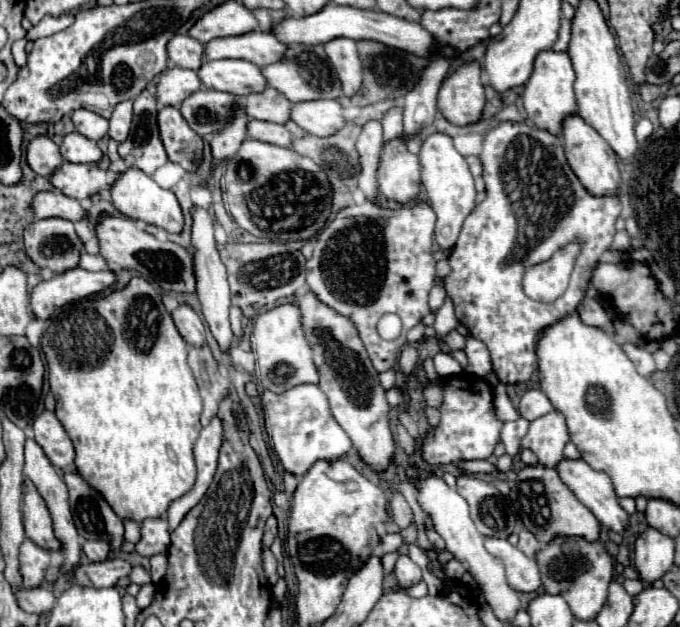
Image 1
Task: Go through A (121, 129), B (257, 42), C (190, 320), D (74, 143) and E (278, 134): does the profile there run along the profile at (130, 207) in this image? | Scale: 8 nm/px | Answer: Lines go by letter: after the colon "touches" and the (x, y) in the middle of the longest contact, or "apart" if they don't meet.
A: apart
B: apart
C: apart
D: apart
E: apart

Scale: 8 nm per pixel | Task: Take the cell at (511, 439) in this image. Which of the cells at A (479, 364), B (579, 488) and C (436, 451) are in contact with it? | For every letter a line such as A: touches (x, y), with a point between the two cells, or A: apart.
A: apart
B: apart
C: touches (500, 432)

